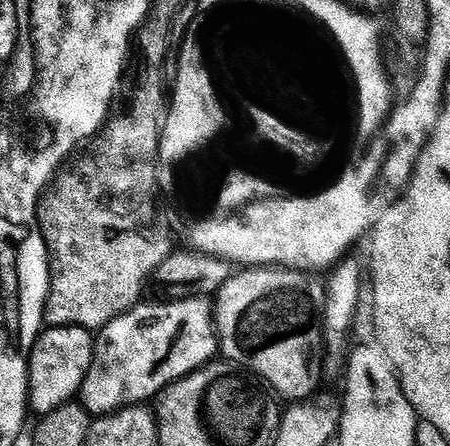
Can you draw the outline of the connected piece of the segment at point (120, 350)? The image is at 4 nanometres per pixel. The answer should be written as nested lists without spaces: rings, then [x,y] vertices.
[[[188,296],[186,300],[176,300],[172,304],[153,304],[152,302],[141,302],[135,307],[139,312],[146,312],[146,344],[101,344],[98,340],[93,345],[92,364],[87,372],[87,376],[82,384],[80,393],[80,402],[93,417],[109,415],[111,412],[118,411],[121,407],[136,406],[146,400],[155,399],[161,395],[167,388],[176,381],[182,380],[184,377],[193,372],[199,371],[207,364],[211,363],[219,353],[217,327],[214,322],[213,305],[205,297]]]

